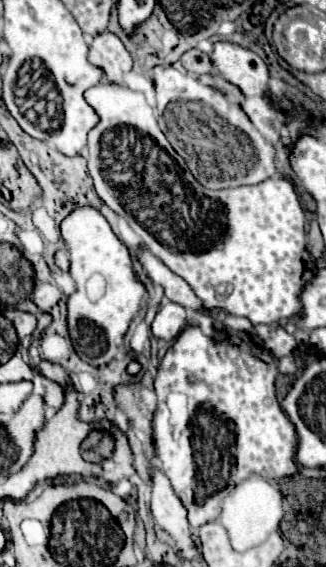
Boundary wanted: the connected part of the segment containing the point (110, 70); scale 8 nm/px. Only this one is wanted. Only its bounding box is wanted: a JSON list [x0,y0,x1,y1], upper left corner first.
[89,32,133,84]

